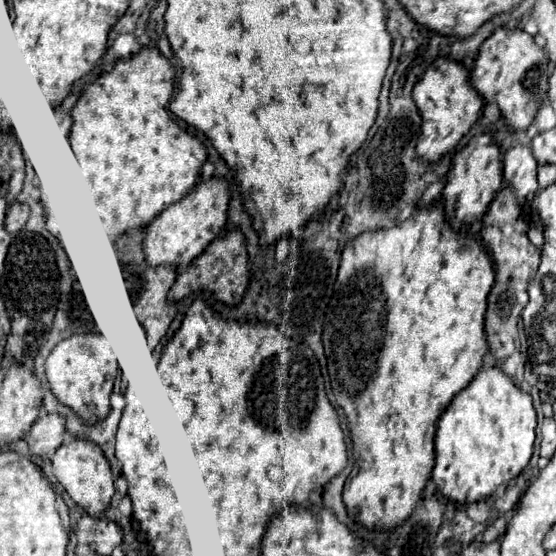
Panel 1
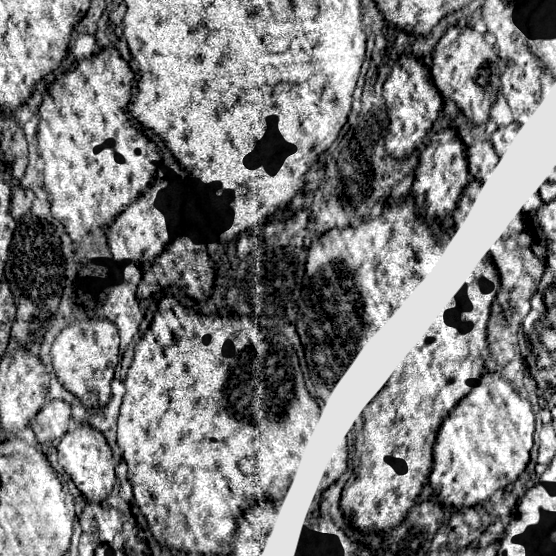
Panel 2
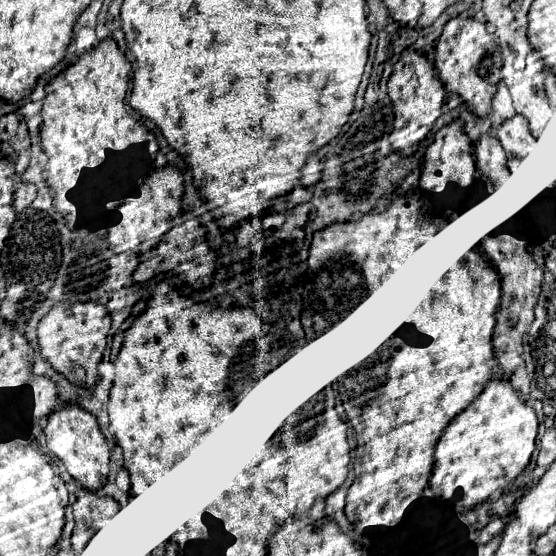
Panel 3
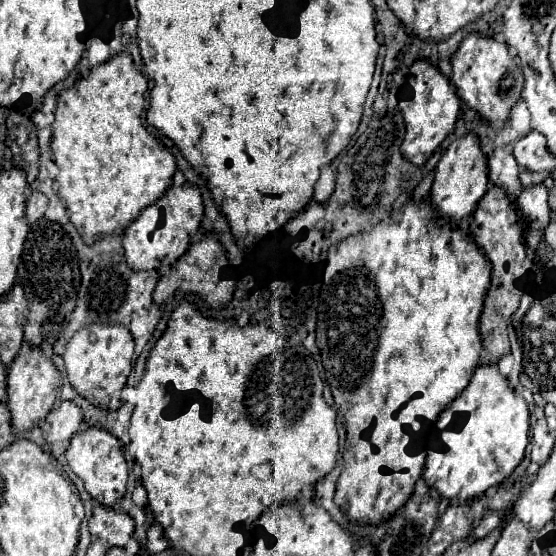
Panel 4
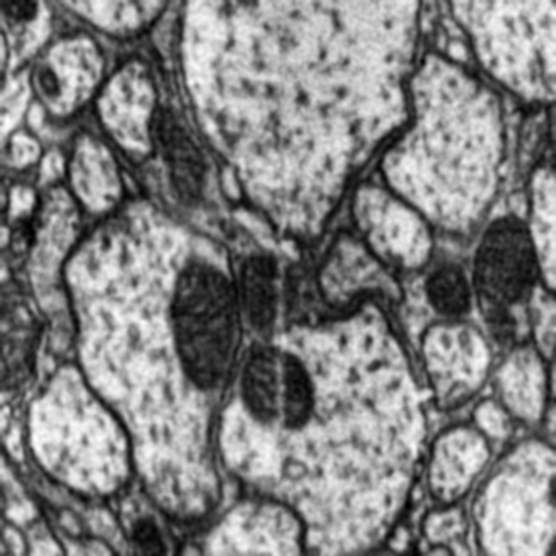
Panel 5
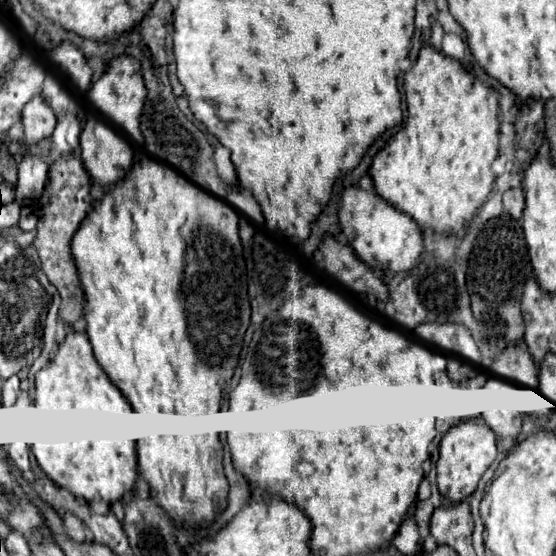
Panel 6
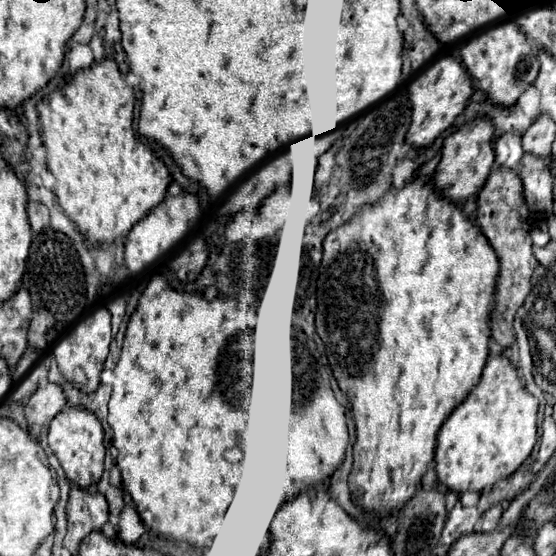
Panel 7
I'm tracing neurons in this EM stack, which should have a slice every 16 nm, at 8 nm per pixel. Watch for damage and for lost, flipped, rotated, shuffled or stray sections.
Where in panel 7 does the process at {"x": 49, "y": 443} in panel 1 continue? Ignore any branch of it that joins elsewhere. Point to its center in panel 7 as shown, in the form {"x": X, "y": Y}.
{"x": 46, "y": 402}

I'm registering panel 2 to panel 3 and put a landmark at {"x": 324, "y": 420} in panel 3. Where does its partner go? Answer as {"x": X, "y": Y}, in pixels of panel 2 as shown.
{"x": 294, "y": 397}

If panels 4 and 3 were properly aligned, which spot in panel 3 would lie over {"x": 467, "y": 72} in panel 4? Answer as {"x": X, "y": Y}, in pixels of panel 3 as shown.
{"x": 450, "y": 54}

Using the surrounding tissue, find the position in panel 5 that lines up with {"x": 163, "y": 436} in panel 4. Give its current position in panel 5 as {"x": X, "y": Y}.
{"x": 392, "y": 436}

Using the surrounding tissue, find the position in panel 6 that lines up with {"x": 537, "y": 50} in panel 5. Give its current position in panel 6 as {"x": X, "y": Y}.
{"x": 533, "y": 46}

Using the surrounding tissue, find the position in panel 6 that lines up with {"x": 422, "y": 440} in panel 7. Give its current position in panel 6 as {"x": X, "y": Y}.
{"x": 150, "y": 444}

